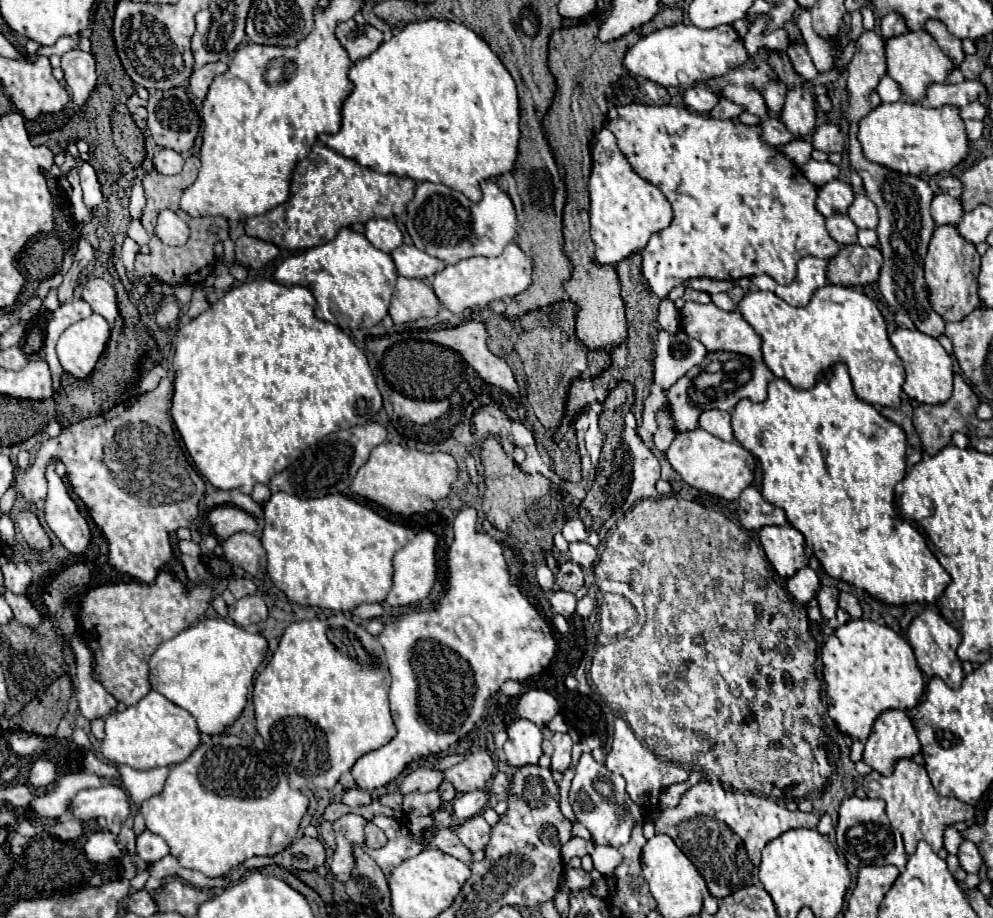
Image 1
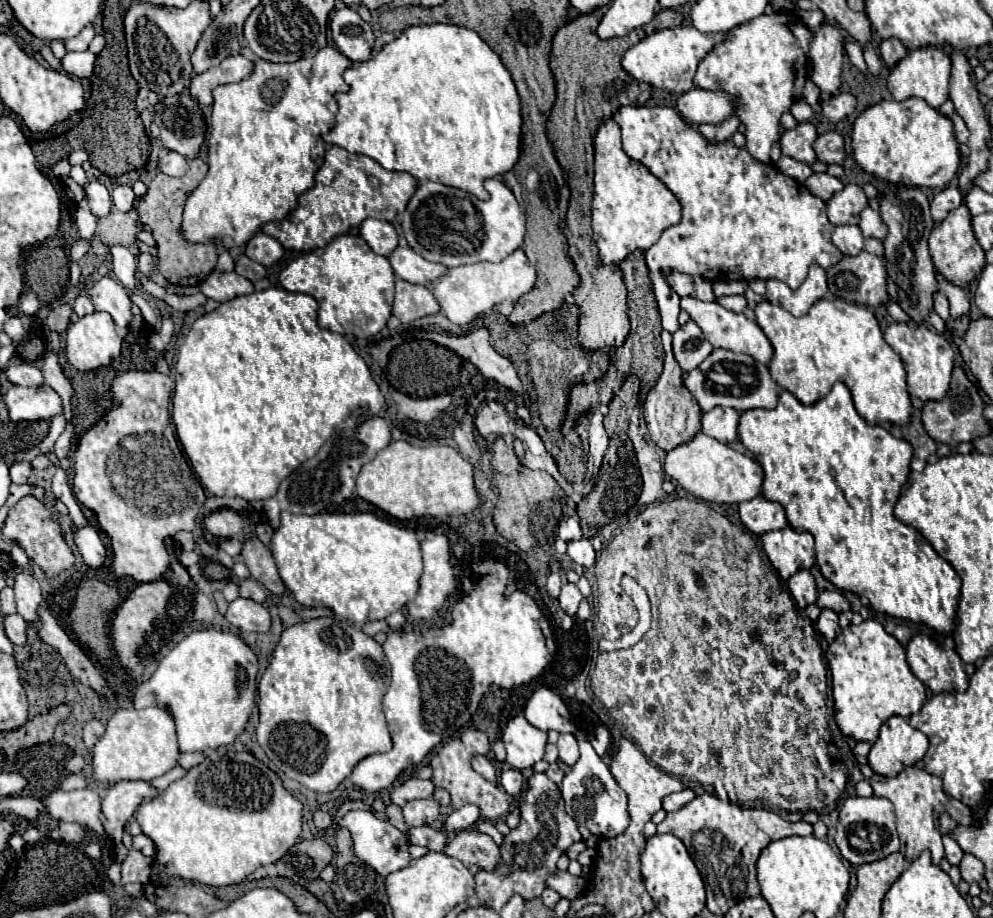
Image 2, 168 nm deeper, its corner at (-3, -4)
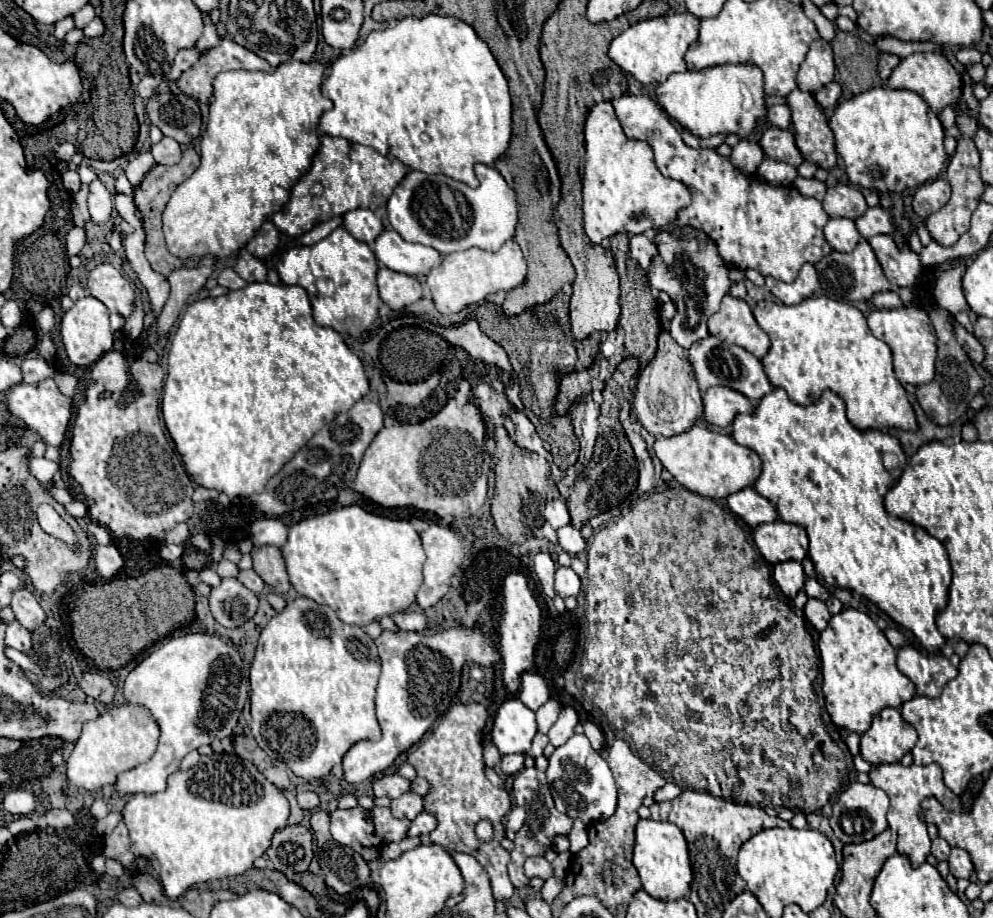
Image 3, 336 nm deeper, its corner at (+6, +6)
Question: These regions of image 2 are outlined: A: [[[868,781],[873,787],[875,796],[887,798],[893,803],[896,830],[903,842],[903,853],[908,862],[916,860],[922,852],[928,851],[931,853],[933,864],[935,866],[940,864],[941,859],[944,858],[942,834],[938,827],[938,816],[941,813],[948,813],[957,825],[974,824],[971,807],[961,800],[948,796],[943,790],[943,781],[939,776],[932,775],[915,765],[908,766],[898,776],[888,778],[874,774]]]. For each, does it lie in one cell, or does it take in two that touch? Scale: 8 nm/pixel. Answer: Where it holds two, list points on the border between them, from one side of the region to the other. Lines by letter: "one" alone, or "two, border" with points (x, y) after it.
A: one

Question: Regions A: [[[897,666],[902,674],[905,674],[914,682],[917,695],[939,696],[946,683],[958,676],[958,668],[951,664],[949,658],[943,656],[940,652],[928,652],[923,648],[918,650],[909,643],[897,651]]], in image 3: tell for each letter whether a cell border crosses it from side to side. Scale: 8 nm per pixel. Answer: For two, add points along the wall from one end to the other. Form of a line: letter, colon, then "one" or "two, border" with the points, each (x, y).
A: one

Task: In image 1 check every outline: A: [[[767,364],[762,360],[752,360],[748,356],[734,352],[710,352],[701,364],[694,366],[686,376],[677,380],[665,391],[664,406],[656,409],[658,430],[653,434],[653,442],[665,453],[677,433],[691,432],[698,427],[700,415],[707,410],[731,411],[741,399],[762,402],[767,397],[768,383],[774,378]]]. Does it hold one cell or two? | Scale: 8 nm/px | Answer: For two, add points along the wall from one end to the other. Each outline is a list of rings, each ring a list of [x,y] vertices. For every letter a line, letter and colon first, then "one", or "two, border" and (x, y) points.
A: two, border (664, 405), (671, 417), (671, 427), (676, 433)

